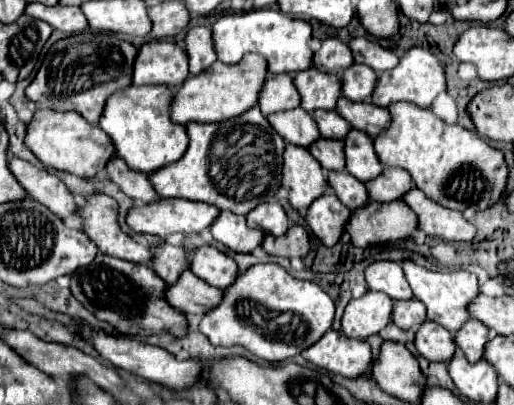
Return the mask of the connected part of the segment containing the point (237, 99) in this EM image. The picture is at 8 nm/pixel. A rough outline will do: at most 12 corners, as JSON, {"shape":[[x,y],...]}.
{"shape":[[215,60],[187,78],[171,120],[223,122],[257,104],[267,60]]}

